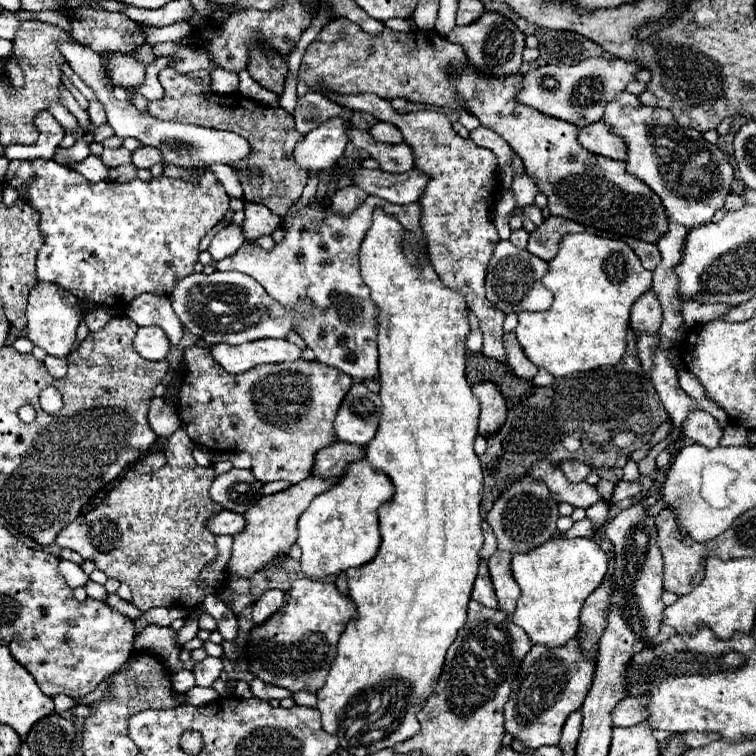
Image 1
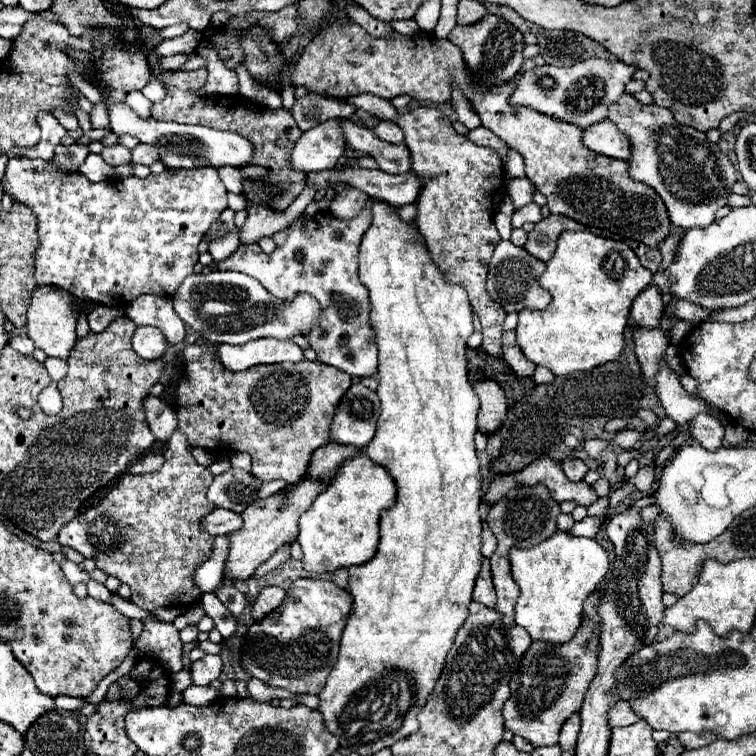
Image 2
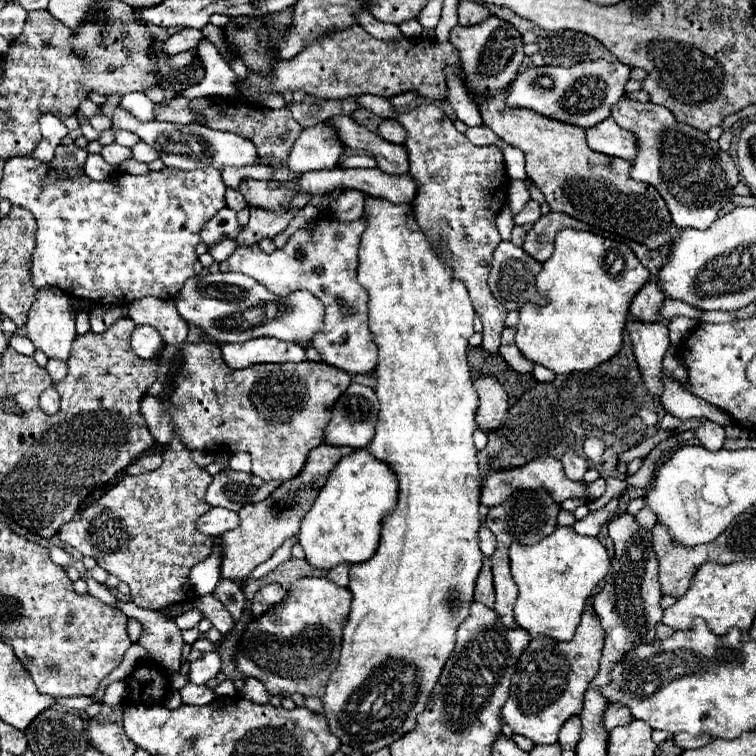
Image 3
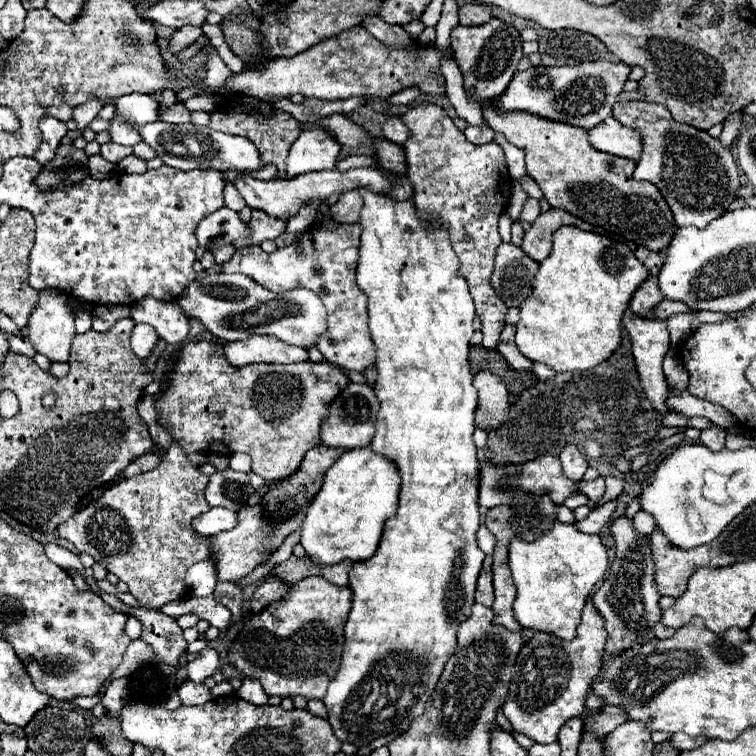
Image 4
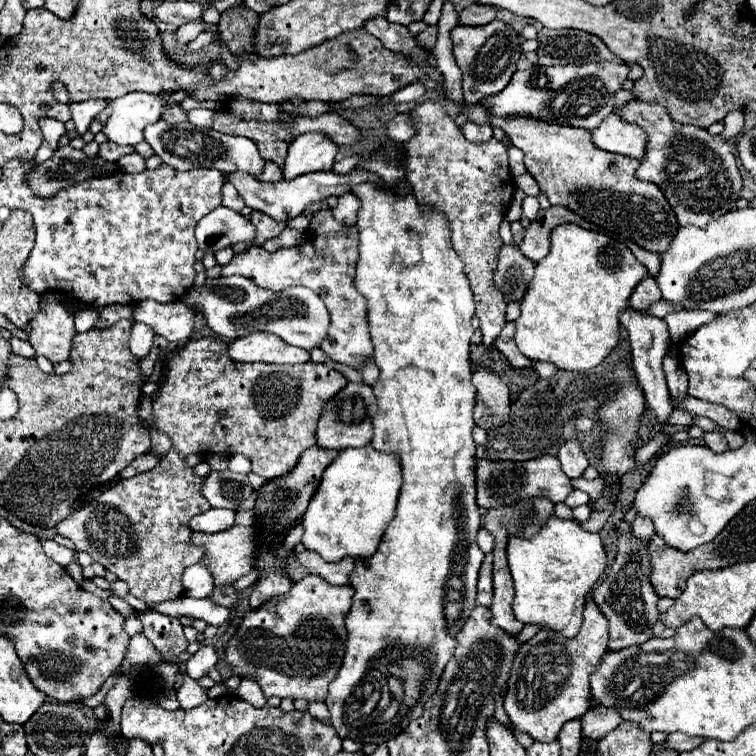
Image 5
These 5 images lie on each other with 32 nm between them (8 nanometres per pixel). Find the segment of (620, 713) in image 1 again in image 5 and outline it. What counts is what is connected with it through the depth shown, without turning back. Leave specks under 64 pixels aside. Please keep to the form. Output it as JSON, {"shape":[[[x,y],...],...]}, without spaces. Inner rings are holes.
{"shape":[[[592,706],[582,718],[582,734],[586,738],[594,738],[600,740],[604,734],[608,734],[612,728],[616,728],[622,718],[618,714],[618,710],[614,708],[604,708],[604,706]]]}

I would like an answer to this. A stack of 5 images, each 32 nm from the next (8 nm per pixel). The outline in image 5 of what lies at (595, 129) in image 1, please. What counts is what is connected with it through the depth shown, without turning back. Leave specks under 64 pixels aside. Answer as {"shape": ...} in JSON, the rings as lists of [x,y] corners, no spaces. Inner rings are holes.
{"shape":[[[614,110],[596,130],[592,130],[592,142],[602,150],[642,160],[648,136],[644,136],[640,126],[620,120],[620,114]]]}

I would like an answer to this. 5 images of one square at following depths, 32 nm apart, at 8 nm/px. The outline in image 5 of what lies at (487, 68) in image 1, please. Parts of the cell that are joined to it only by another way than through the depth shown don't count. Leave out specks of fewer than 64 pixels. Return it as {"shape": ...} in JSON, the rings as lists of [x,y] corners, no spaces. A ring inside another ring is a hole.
{"shape":[[[494,20],[488,26],[456,26],[452,32],[454,56],[460,66],[464,78],[462,88],[466,90],[466,104],[482,100],[484,96],[500,92],[516,72],[516,62],[520,58],[520,38],[518,34],[504,22]]]}

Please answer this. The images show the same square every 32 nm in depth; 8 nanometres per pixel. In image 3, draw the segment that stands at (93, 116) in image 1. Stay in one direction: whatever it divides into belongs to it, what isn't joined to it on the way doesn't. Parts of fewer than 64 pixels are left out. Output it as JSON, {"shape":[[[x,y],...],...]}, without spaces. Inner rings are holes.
{"shape":[[[100,109],[92,120],[90,120],[90,124],[97,131],[108,130],[112,127],[111,119],[103,115],[102,109]]]}

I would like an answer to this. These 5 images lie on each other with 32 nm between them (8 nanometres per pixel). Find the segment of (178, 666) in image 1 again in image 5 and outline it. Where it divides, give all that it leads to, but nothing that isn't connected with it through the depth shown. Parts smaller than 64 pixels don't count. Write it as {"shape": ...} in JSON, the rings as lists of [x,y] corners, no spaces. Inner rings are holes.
{"shape":[[[146,610],[140,612],[140,620],[144,624],[144,634],[168,658],[186,650],[188,640],[182,634],[182,624],[178,618]]]}

